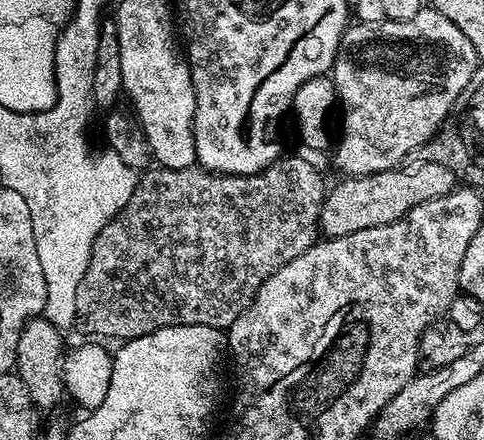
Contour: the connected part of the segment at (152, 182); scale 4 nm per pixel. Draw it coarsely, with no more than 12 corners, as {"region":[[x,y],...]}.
{"region":[[304,154],[157,165],[73,293],[102,340],[228,329],[318,242]]}

